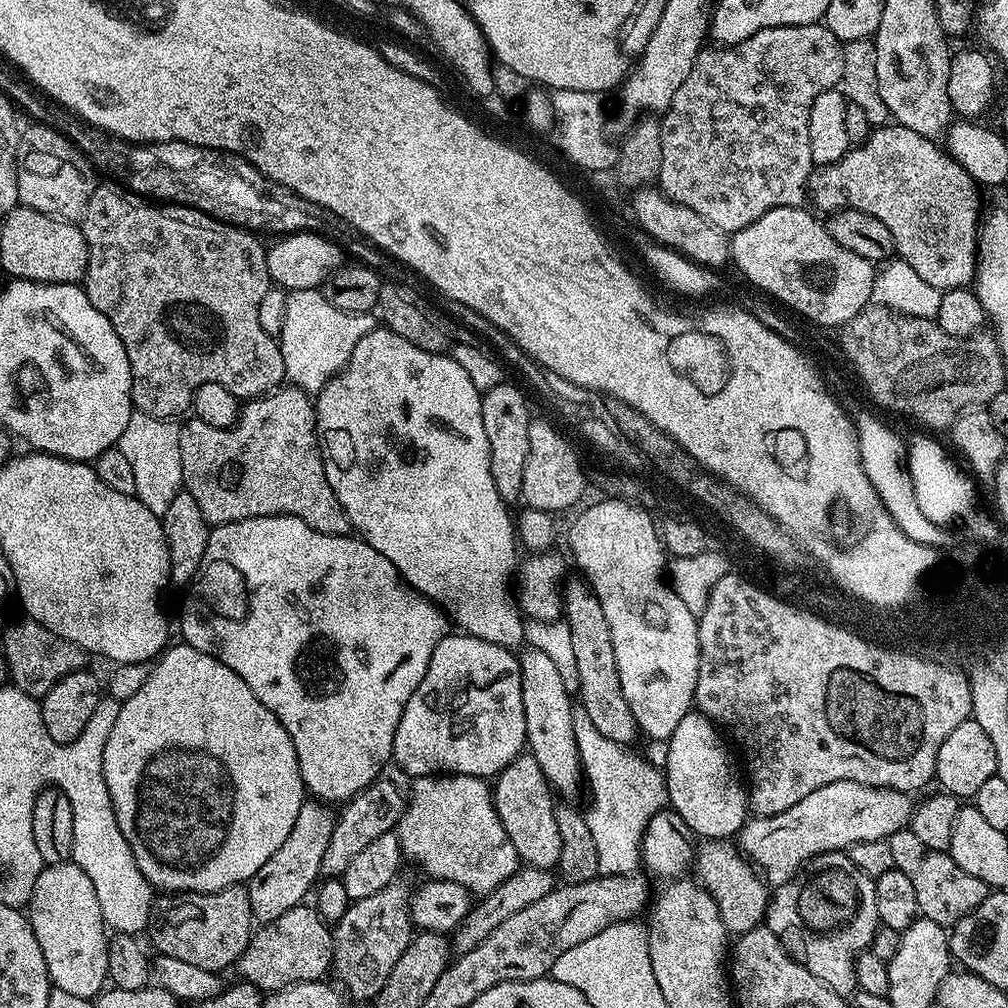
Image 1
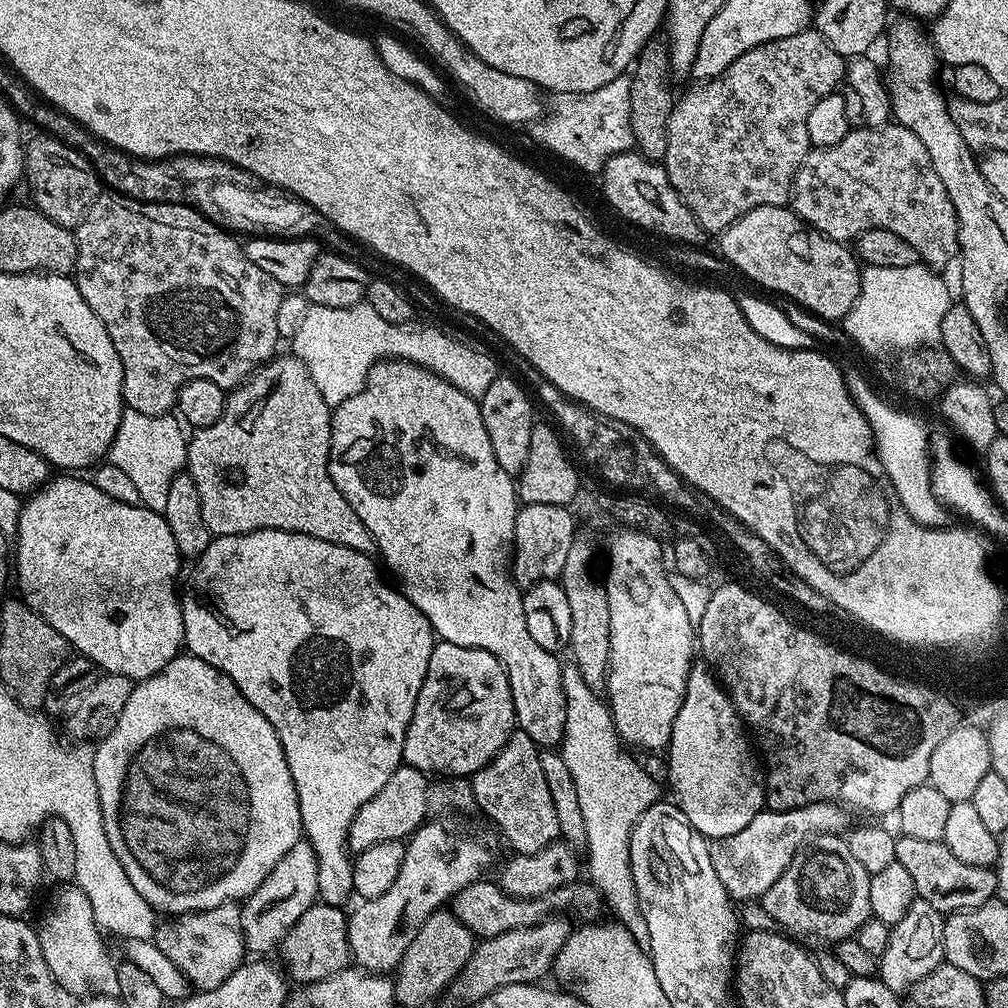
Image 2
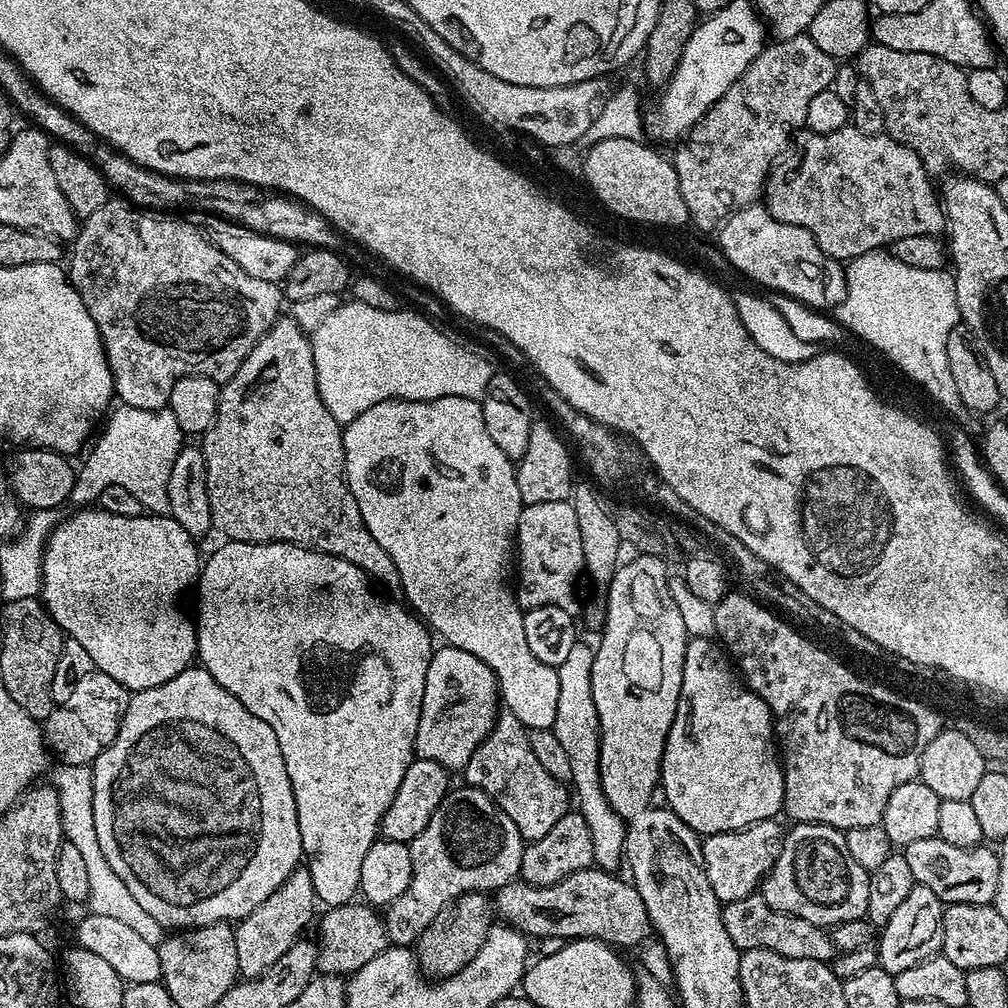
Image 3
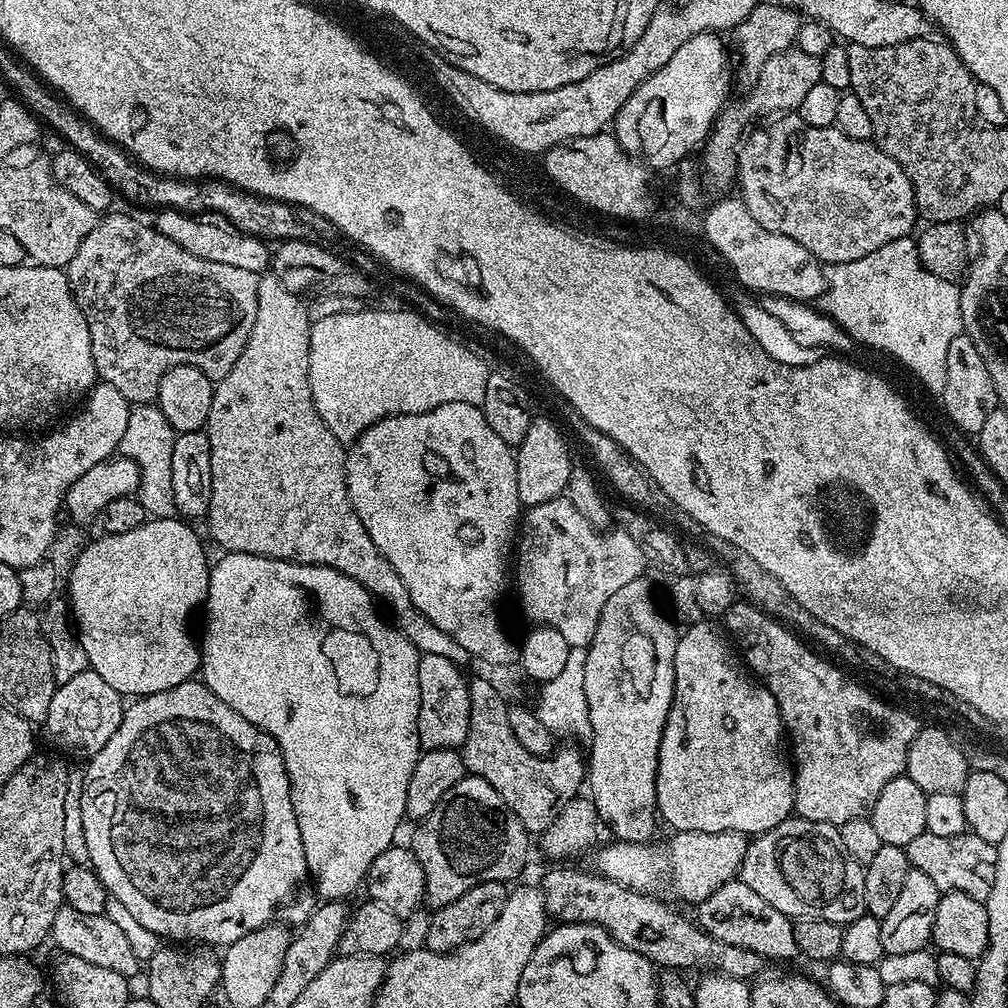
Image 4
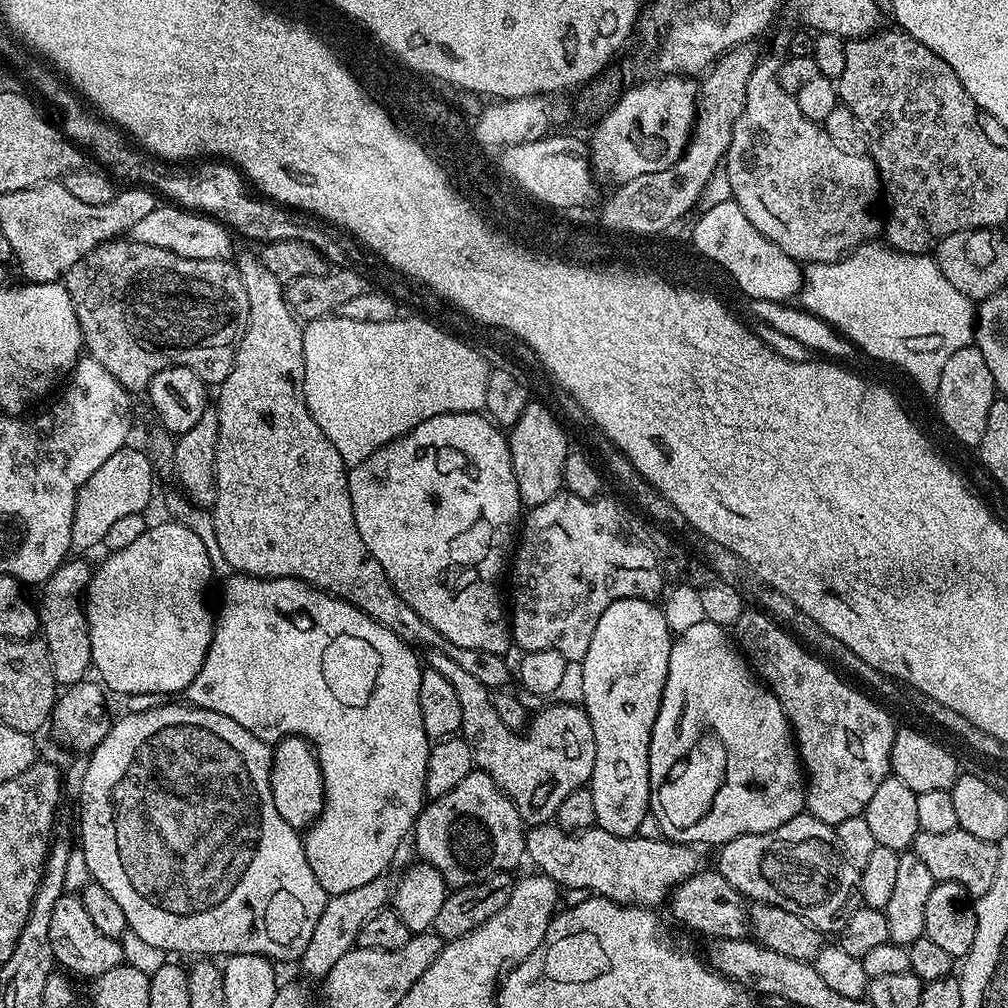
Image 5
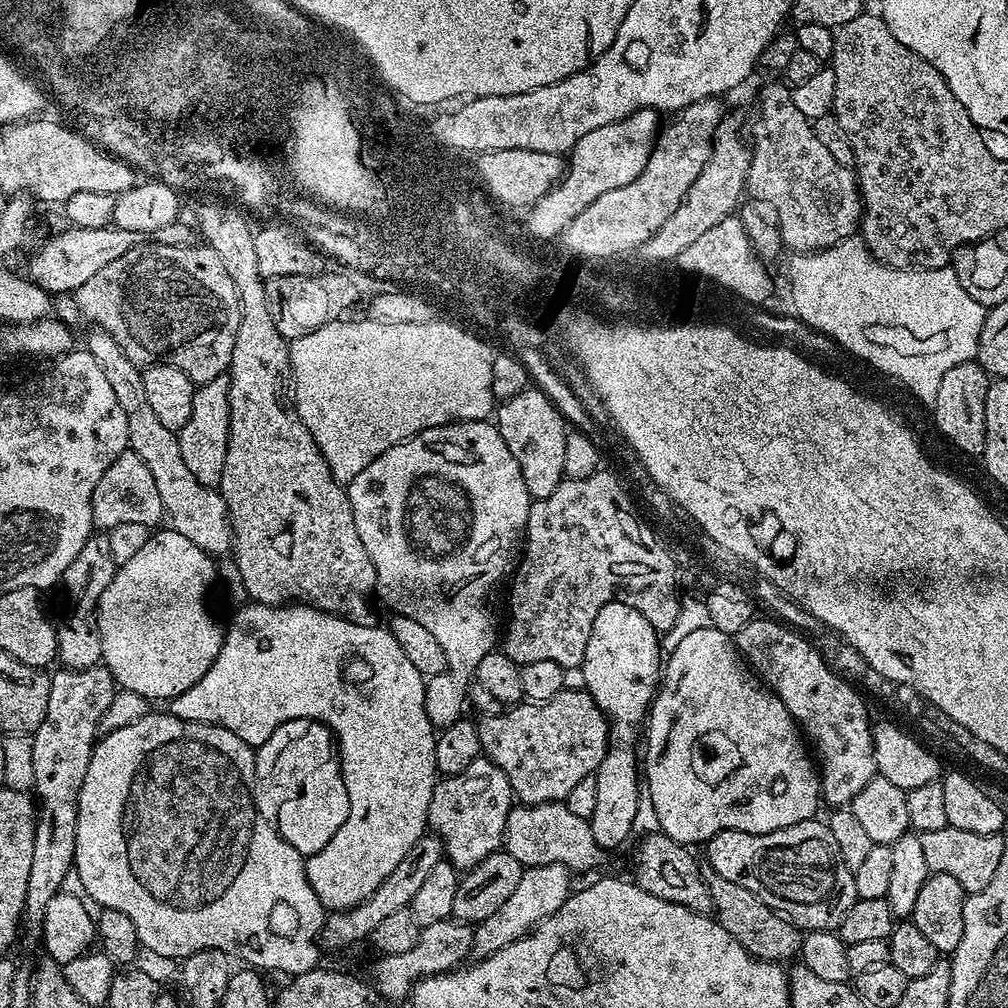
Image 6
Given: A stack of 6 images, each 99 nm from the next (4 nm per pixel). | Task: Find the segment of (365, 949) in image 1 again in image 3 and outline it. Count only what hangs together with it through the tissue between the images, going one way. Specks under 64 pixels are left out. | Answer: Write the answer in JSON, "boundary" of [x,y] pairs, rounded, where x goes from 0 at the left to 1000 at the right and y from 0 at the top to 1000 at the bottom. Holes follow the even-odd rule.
{"boundary":[[[463,780],[449,781],[438,792],[435,804],[431,804],[431,812],[423,815],[423,823],[415,827],[415,831],[407,834],[409,842],[409,870],[407,879],[389,897],[380,902],[379,908],[386,934],[393,938],[412,938],[414,931],[435,911],[435,903],[446,896],[451,889],[463,885],[488,887],[493,881],[509,876],[516,868],[518,847],[521,834],[514,827],[514,819],[509,813],[502,812],[498,803],[489,796],[476,782]]]}

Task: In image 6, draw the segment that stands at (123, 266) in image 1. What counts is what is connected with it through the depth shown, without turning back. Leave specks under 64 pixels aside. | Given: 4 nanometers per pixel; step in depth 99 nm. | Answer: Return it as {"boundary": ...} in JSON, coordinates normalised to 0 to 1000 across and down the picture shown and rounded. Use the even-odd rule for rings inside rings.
{"boundary":[[[137,240],[121,256],[113,256],[93,276],[81,280],[73,291],[75,306],[88,317],[88,322],[100,325],[121,343],[125,355],[137,363],[168,361],[177,363],[197,383],[223,372],[230,361],[232,339],[236,335],[238,297],[232,288],[232,276],[224,272],[220,256],[205,244],[190,242],[167,244],[154,240]]]}

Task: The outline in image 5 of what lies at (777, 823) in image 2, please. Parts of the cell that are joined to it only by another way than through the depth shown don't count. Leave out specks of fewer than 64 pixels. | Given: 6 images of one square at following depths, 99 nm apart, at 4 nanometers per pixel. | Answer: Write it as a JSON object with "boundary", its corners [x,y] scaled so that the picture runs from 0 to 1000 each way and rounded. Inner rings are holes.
{"boundary":[[[551,816],[533,817],[523,822],[520,831],[520,843],[523,852],[533,857],[535,864],[551,873],[553,878],[563,881],[576,881],[576,886],[599,889],[602,893],[612,893],[614,897],[630,897],[632,899],[652,899],[664,892],[668,884],[681,871],[685,871],[695,860],[694,849],[685,837],[669,837],[662,831],[650,833],[647,829],[632,827],[630,829],[614,829],[605,827],[593,820],[578,823],[561,823]]]}

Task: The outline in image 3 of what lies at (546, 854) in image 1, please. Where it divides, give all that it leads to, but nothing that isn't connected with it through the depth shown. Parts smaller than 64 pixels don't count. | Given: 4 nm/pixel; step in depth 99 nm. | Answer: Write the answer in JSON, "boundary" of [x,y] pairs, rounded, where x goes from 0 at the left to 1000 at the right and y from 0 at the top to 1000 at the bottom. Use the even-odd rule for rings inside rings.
{"boundary":[[[502,704],[493,705],[488,722],[474,744],[466,748],[466,756],[462,756],[458,764],[459,777],[465,782],[478,783],[498,803],[502,812],[514,819],[514,827],[518,827],[521,835],[538,831],[538,827],[543,827],[550,820],[550,815],[554,815],[554,812],[565,804],[564,783],[557,775],[542,768],[534,752],[530,752],[524,728],[525,723],[520,722],[518,716],[510,712],[510,708]]]}

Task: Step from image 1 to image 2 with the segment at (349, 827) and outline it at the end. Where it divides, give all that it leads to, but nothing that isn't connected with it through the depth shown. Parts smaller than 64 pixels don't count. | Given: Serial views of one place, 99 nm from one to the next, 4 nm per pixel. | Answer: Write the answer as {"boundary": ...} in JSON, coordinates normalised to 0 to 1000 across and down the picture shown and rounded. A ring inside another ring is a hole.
{"boundary":[[[398,760],[393,767],[355,804],[345,824],[346,844],[351,847],[361,845],[367,839],[375,839],[375,835],[388,833],[404,834],[405,830],[426,813],[425,807],[425,774],[419,764]]]}

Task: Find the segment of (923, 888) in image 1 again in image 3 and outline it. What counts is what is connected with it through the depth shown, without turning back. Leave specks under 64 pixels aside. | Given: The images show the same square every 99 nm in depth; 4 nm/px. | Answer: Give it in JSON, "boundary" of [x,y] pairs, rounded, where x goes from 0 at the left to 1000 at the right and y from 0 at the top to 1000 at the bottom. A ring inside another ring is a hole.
{"boundary":[[[928,828],[914,831],[912,835],[903,835],[896,841],[899,856],[903,858],[903,867],[911,877],[927,883],[938,899],[942,897],[984,897],[990,883],[992,870],[992,850],[980,839],[955,841],[942,839],[942,835]]]}

